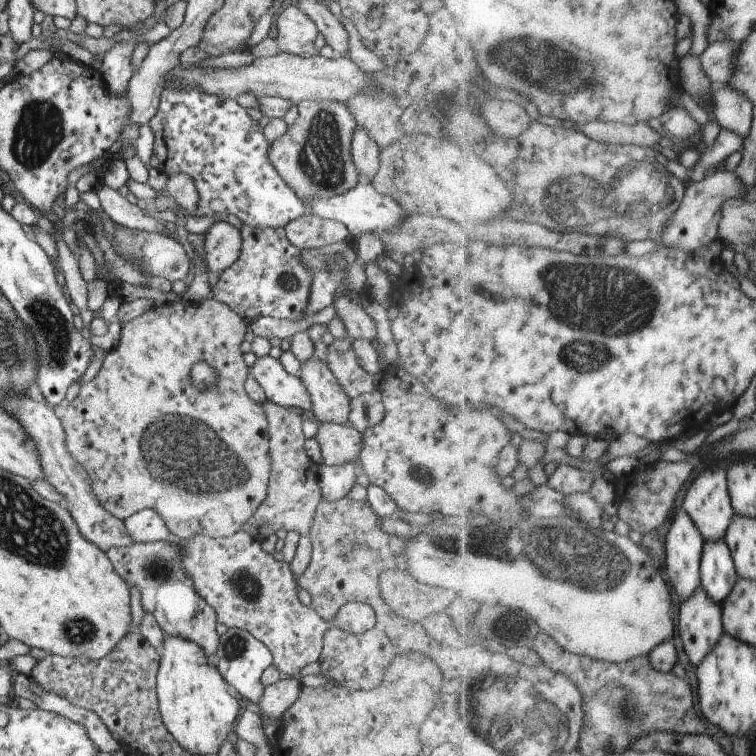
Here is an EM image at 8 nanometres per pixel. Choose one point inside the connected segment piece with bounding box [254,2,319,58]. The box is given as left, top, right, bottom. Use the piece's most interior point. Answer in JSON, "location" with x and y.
{"location":[292,33]}

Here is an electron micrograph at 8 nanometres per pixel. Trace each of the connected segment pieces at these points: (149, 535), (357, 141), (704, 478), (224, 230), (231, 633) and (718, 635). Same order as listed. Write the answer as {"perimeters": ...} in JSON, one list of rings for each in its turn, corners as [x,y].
{"perimeters":[[[[141,509],[122,522],[133,543],[167,541],[170,539],[165,522],[153,510]]],[[[356,125],[353,131],[350,155],[356,172],[371,183],[378,169],[378,147],[359,125]]],[[[715,468],[715,470],[705,470],[699,474],[695,481],[692,482],[691,488],[685,493],[683,508],[690,514],[691,520],[702,533],[702,538],[706,543],[712,541],[725,541],[736,516],[734,505],[732,504],[730,486],[728,481],[728,472]]],[[[225,220],[213,221],[203,236],[203,260],[209,272],[220,273],[239,258],[241,236],[237,228]]],[[[228,627],[223,634],[218,636],[218,644],[213,657],[215,668],[221,674],[221,678],[229,686],[233,686],[243,698],[257,704],[257,700],[263,694],[261,674],[267,666],[272,664],[271,653],[265,648],[265,645],[243,629]]],[[[703,588],[680,604],[679,636],[691,665],[698,667],[726,635],[722,606],[706,596]]]]}

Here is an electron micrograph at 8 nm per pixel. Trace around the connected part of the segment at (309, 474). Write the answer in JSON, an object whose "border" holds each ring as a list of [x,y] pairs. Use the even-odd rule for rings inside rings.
{"border":[[[267,400],[261,403],[261,408],[267,418],[271,472],[267,481],[265,500],[240,530],[247,532],[259,542],[281,528],[286,532],[307,535],[313,522],[313,512],[322,496],[318,485],[317,465],[307,457],[303,449],[301,417]]]}

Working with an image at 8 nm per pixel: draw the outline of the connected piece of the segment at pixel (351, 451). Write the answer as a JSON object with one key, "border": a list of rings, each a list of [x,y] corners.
{"border":[[[320,422],[316,427],[314,439],[319,445],[323,465],[341,466],[357,460],[361,450],[360,431],[333,422]]]}

